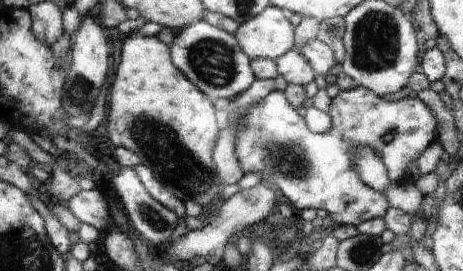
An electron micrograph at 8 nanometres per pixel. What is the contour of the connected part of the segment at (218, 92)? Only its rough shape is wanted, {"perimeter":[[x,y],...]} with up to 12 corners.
{"perimeter":[[201,19],[178,31],[172,59],[210,99],[256,79],[235,35]]}

